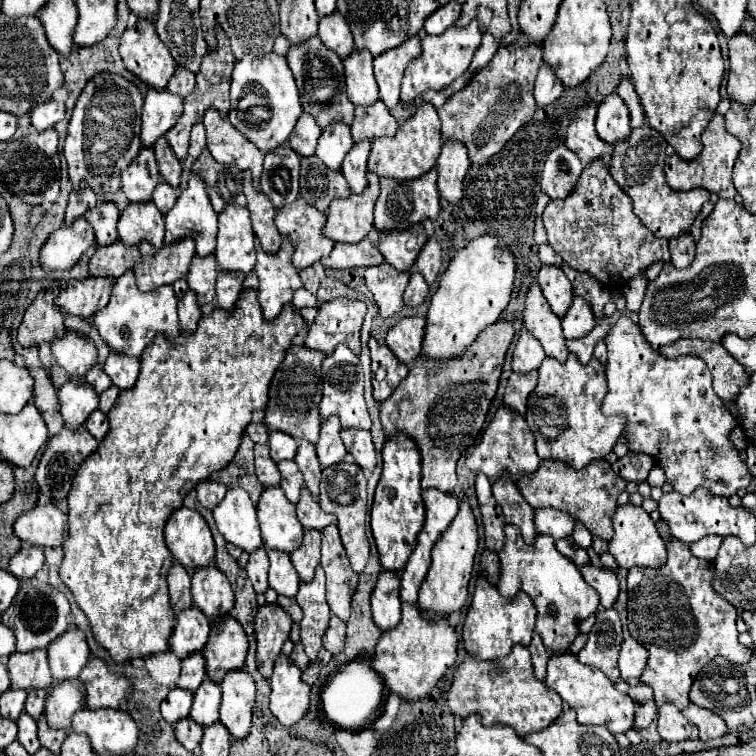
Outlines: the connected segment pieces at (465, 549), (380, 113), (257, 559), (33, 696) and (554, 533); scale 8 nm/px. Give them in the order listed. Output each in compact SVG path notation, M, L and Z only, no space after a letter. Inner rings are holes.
M461 502L457 516L453 518L449 528L441 534L441 538L433 546L431 568L419 590L419 606L427 618L449 616L451 612L459 610L463 606L463 602L467 600L469 578L471 578L471 570L473 570L473 560L477 554L477 540L479 540L477 520L471 512L471 506L467 502Z
M381 100L369 108L355 108L355 120L351 124L353 142L361 142L365 138L373 140L379 136L395 136L397 128L397 120L389 114Z
M259 548L257 552L253 552L253 556L247 562L247 576L253 584L253 590L257 594L265 594L269 584L267 584L267 570L269 570L269 560L267 560L267 550Z
M33 690L33 692L29 692L27 702L25 702L25 712L31 718L39 720L43 716L43 712L45 712L45 696L47 696L47 690Z
M541 508L535 510L535 526L541 534L551 536L553 540L567 538L573 534L577 520L569 516L567 512L561 510L551 510L551 508Z

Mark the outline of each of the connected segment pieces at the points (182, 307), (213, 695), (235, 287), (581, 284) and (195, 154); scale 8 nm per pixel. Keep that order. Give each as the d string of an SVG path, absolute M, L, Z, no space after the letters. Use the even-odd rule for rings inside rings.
M185 292L183 298L179 300L179 322L181 322L181 330L183 332L195 332L197 322L201 318L201 310L197 306L197 296L193 296L193 292Z
M207 678L205 684L201 684L199 690L195 692L195 700L193 700L189 718L203 728L217 724L219 722L219 712L217 712L219 702L221 702L221 688L217 684L211 684L211 680Z
M219 272L217 278L217 308L225 312L233 312L239 294L243 290L243 278L241 272Z
M563 264L561 270L571 280L575 294L581 296L581 298L585 298L589 302L589 306L591 306L591 310L595 314L595 320L599 322L605 316L603 314L603 308L611 300L611 296L605 292L605 288L593 276L583 274L583 272L573 272L573 268L569 268L567 264Z
M199 122L191 130L191 146L189 146L189 158L191 158L191 162L195 162L203 150L205 150L205 128Z

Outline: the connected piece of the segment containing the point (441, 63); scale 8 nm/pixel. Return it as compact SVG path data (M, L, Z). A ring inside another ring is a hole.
M469 24L469 28L447 28L441 36L425 36L423 40L423 52L409 68L405 70L405 80L401 88L401 102L403 108L409 108L417 98L421 98L427 90L443 92L451 86L455 78L459 78L471 64L471 58L475 50L481 44L481 32L477 24Z

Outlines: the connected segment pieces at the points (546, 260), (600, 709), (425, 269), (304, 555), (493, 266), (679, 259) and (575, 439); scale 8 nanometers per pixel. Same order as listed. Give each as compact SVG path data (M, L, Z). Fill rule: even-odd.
M549 244L539 246L539 258L541 258L543 264L553 264L553 266L561 266L563 264L563 258L557 256L557 252Z
M573 654L551 656L547 666L547 680L545 684L555 690L575 712L577 722L585 726L605 726L611 734L627 732L633 728L635 720L635 704L629 700L627 694L615 690L613 682L597 668L581 664Z
M429 238L425 248L419 252L415 268L417 268L417 272L423 274L423 278L429 286L435 282L439 268L441 268L441 248L439 248L439 242L435 238Z
M307 530L303 536L303 544L291 554L291 562L299 574L301 582L311 582L315 568L321 558L321 534Z
M483 234L471 240L465 248L457 250L431 298L421 352L429 358L461 356L477 334L497 322L499 314L507 308L513 292L515 268L513 250L495 234Z
M689 234L681 236L681 240L669 240L671 250L671 264L675 268L687 268L695 258L695 242Z
M569 354L569 360L565 364L561 364L559 360L553 360L553 358L545 358L539 368L537 388L535 388L533 396L529 396L529 408L525 414L529 430L533 432L535 442L537 442L539 458L541 460L559 460L559 462L571 466L573 470L581 470L581 468L589 466L593 460L605 458L621 436L621 424L625 424L625 420L621 420L621 416L607 418L601 412L605 394L607 394L605 372L603 372L603 366L595 358L591 358L591 362L587 366L583 366L575 354Z

